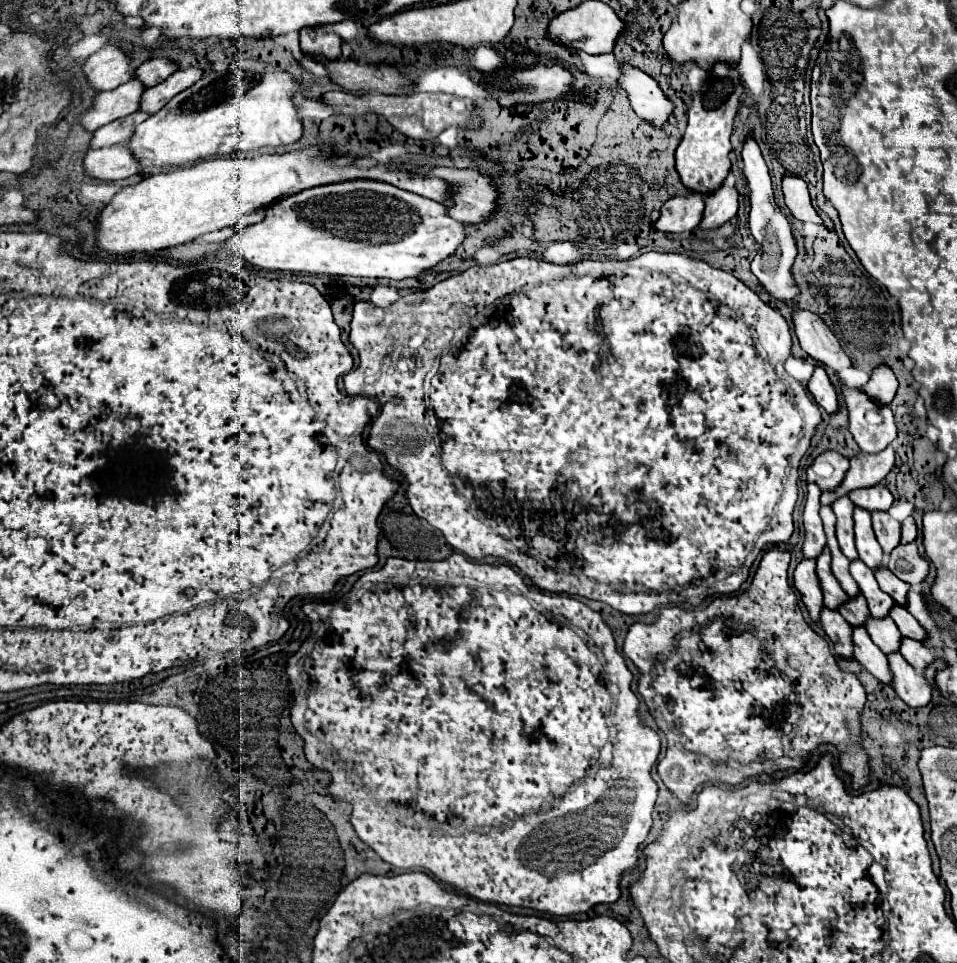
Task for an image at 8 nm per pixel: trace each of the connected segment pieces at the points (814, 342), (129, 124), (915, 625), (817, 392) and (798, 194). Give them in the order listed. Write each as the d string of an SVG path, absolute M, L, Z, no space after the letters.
M794 307L792 321L796 337L810 357L814 357L818 363L832 367L834 371L850 367L850 359L842 351L836 335L826 327L826 323L818 315L810 313L808 309Z
M132 113L128 117L122 117L122 119L116 119L100 129L94 131L92 139L90 139L90 149L102 149L102 147L112 147L116 143L126 143L134 131L134 127L138 123L142 123L144 119L148 119L146 113Z
M894 603L892 611L890 611L890 617L894 619L894 623L898 625L898 629L900 629L900 633L902 633L904 637L918 639L918 641L922 641L922 639L926 637L926 633L924 633L924 629L920 627L920 623L918 623L904 607L900 607L898 603Z
M818 365L808 381L808 391L812 393L812 397L816 399L816 403L820 407L824 407L828 413L834 413L838 409L838 395L836 389L832 387L826 371L822 369L822 365Z
M786 175L782 179L782 191L786 197L786 207L798 221L812 221L812 223L822 223L818 213L814 211L810 203L810 193L806 183L800 177Z

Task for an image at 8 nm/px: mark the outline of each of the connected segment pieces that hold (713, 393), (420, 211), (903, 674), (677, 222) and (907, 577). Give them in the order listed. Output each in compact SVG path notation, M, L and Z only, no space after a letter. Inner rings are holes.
M650 251L650 253L644 253L644 255L640 255L636 259L628 259L628 261L578 261L578 263L570 263L570 265L554 265L554 263L532 259L532 257L514 257L514 259L490 265L490 267L478 267L476 265L476 267L470 267L470 269L466 269L458 275L452 275L452 277L436 283L430 289L416 291L416 293L410 293L406 297L400 297L394 305L390 305L386 309L380 309L370 301L356 303L354 305L352 331L350 331L350 343L356 347L356 351L360 355L360 365L358 365L358 369L344 375L346 393L350 397L362 395L362 397L368 397L368 399L374 399L374 401L380 403L382 413L372 423L368 445L374 451L382 453L390 465L392 465L392 449L398 453L394 457L394 461L398 461L398 465L392 465L392 467L396 471L400 471L404 475L406 483L408 483L406 499L408 499L410 507L414 509L414 513L418 517L426 519L438 531L442 531L444 539L456 551L464 553L470 559L480 559L480 557L502 559L504 563L508 563L514 569L518 569L520 573L524 573L542 591L568 593L568 595L580 595L580 597L588 597L588 599L596 599L596 601L604 601L612 609L616 609L620 613L628 613L628 615L644 615L644 613L654 611L658 605L668 605L668 603L686 603L686 605L698 607L698 605L704 603L706 597L728 595L728 593L732 593L732 583L742 585L748 579L750 567L764 547L762 537L766 537L766 547L768 547L768 545L774 545L778 541L788 541L792 531L794 531L792 513L794 503L798 499L798 487L796 487L798 485L798 463L800 463L802 455L806 453L806 449L810 445L810 437L814 435L816 425L820 423L820 411L810 401L806 387L802 387L798 381L794 381L794 377L790 377L784 371L784 359L790 355L790 347L792 347L790 327L784 321L784 317L778 311L774 311L772 307L768 307L740 279L736 279L734 275L730 275L722 269L710 267L706 261L692 259L692 257L680 255L680 253L654 253L654 251ZM454 317L468 317L468 319L464 319L464 323L460 323L460 327L456 327L456 333L452 337ZM420 347L440 347L440 351L444 351L440 357L436 357L438 371L432 377L428 391L422 391L424 377L420 375Z
M352 179L352 183L310 187L308 191L300 191L300 195L280 199L268 207L268 213L260 223L240 229L218 245L220 253L242 255L250 265L266 271L350 275L366 279L406 279L418 277L426 269L438 265L458 249L462 239L462 223L450 219L440 203L392 187L390 183L376 183L374 179Z
M898 651L888 653L886 657L892 671L892 689L896 695L910 707L924 707L932 695L932 687L926 683L926 679L910 663L906 663Z
M688 193L684 197L672 197L662 205L656 227L662 233L692 231L700 223L702 211L704 211L704 197L698 193Z
M916 543L894 547L888 557L888 569L902 581L914 585L928 575L928 561L918 553Z

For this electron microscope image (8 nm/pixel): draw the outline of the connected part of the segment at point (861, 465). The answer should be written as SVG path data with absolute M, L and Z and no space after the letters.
M888 445L880 453L856 453L850 457L850 469L844 477L844 483L836 491L822 491L820 503L830 505L838 497L848 495L852 489L858 487L872 487L876 483L882 483L888 475L888 471L894 467L894 449Z

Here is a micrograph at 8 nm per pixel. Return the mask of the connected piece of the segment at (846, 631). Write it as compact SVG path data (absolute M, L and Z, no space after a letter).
M822 607L820 623L822 623L826 635L834 641L836 653L842 657L852 657L852 627L850 627L850 623L846 623L838 611L832 611L828 607Z

